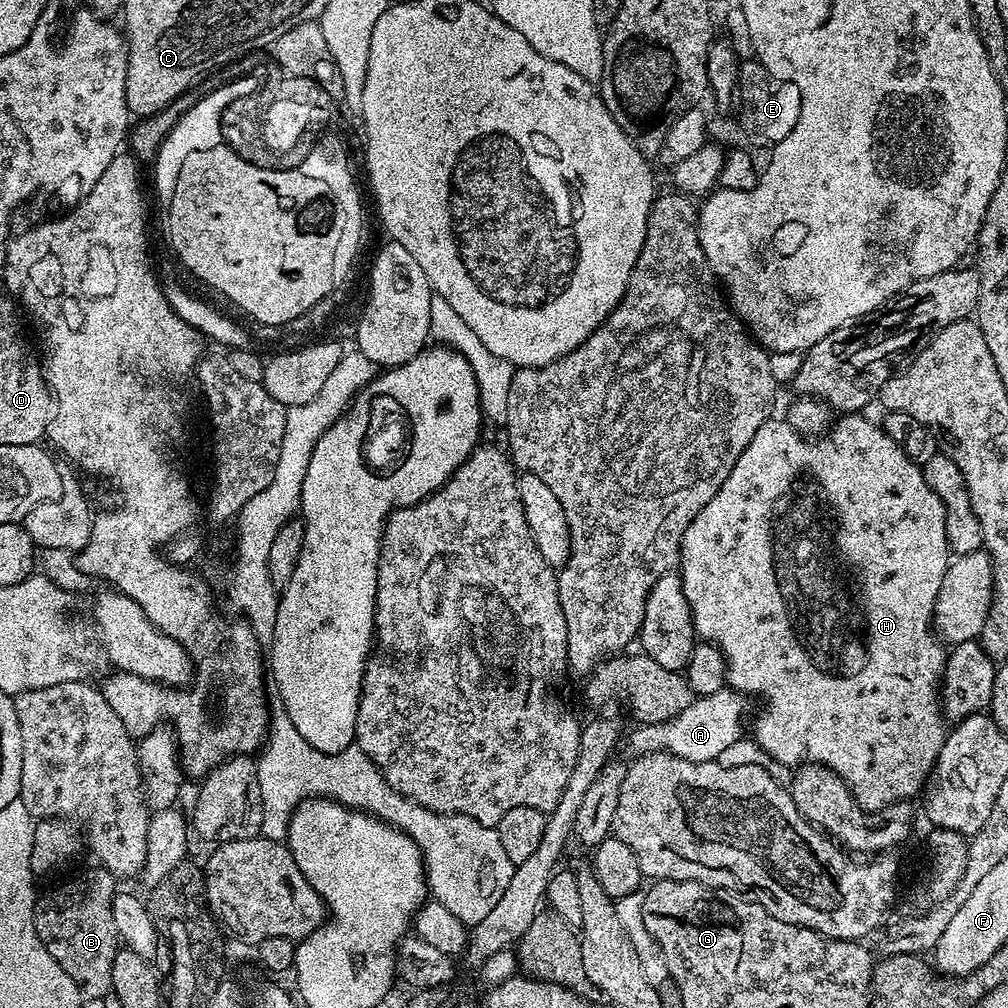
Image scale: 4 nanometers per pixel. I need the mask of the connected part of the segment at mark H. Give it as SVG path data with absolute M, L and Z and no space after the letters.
M844 414L831 425L827 435L823 438L812 439L805 438L801 433L797 432L796 429L791 428L783 419L776 419L777 418L769 418L762 426L758 426L758 434L754 434L754 438L750 438L750 446L746 446L746 450L742 450L738 462L734 462L734 470L730 470L726 482L722 482L718 494L714 494L714 498L710 498L710 502L706 502L704 509L698 513L694 518L694 522L692 522L686 530L686 534L680 543L678 575L682 582L682 590L686 594L686 602L692 611L692 625L696 628L697 637L699 637L701 641L713 640L713 642L721 648L717 649L719 649L724 658L727 683L740 694L757 692L758 695L765 696L765 698L768 699L768 705L765 706L764 713L756 720L754 739L756 743L759 744L760 749L769 757L773 756L780 764L792 764L791 766L796 766L803 760L814 764L824 764L827 768L834 770L844 779L845 784L847 784L848 788L852 791L856 805L859 808L863 808L865 813L873 814L872 812L882 811L887 804L896 804L899 800L906 799L907 796L918 795L917 797L919 797L922 789L925 787L926 781L932 775L932 767L936 764L938 754L944 745L946 728L940 725L942 716L938 711L937 702L938 685L941 683L944 673L946 648L934 631L933 612L935 610L935 600L938 598L939 590L942 586L943 576L947 573L950 563L950 549L948 547L948 539L946 538L946 512L942 506L942 502L938 498L938 494L934 494L930 490L930 486L926 486L923 467L917 464L916 461L910 460L908 455L894 442L894 438L890 438L884 433L883 427L881 427L877 421L875 424L874 421L867 420L864 414Z

